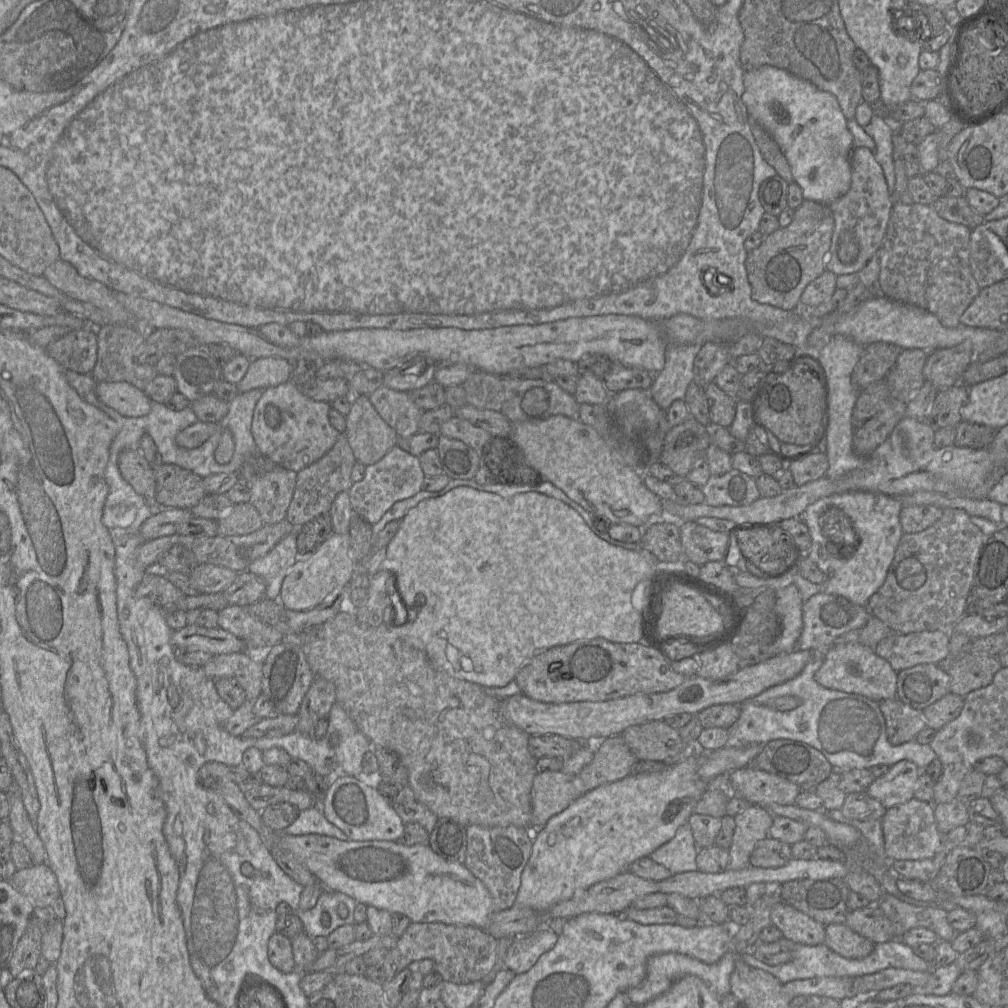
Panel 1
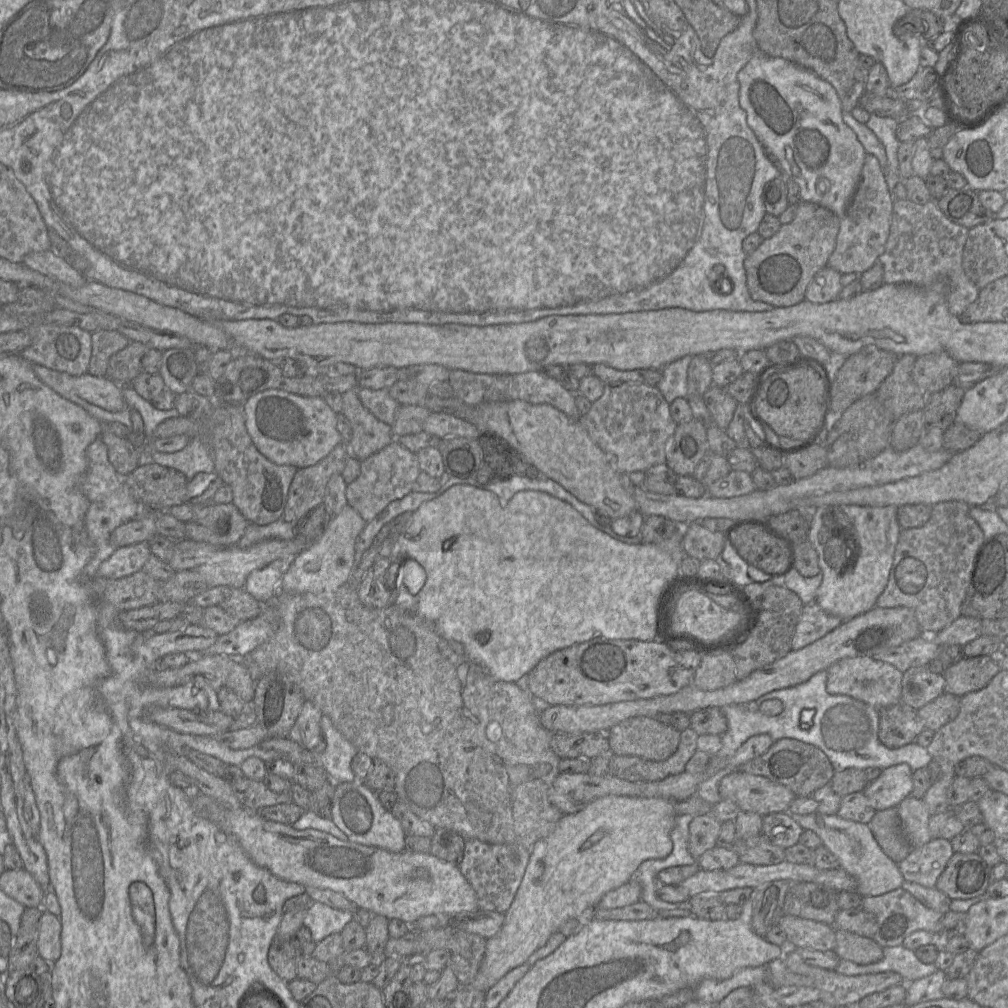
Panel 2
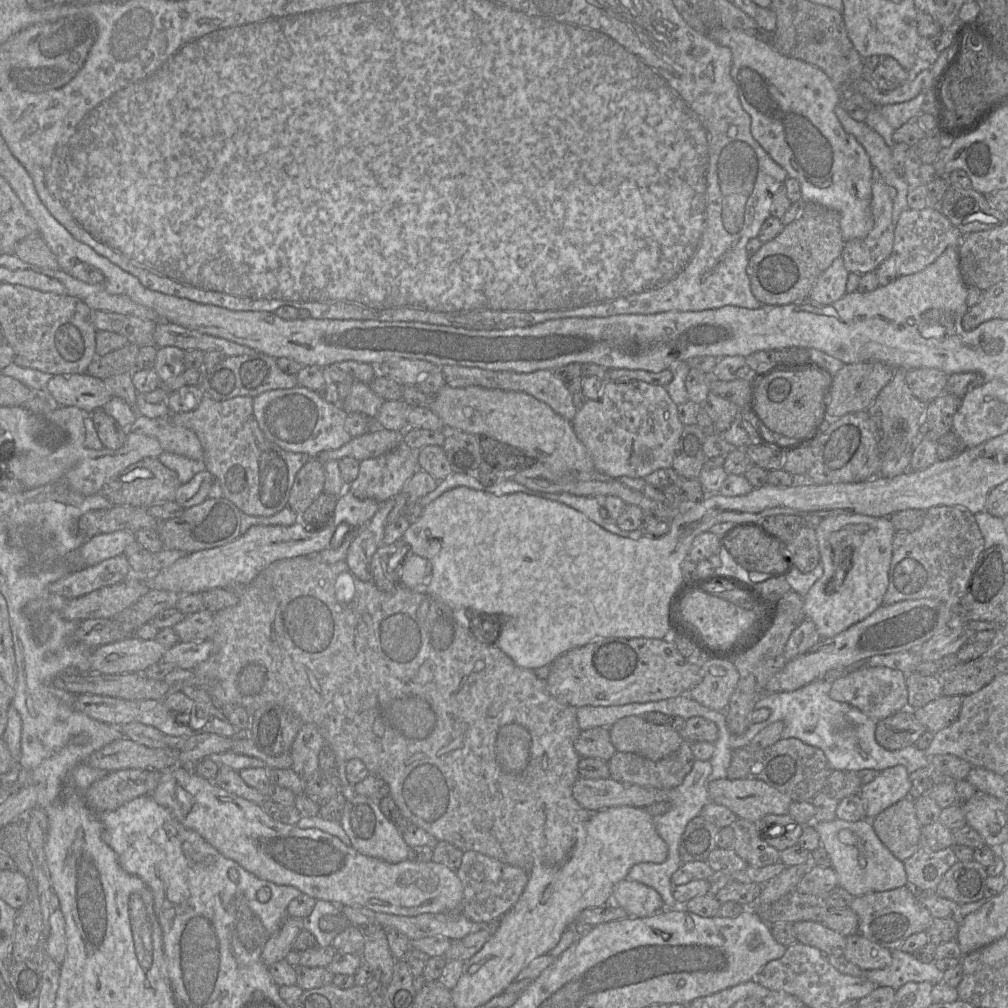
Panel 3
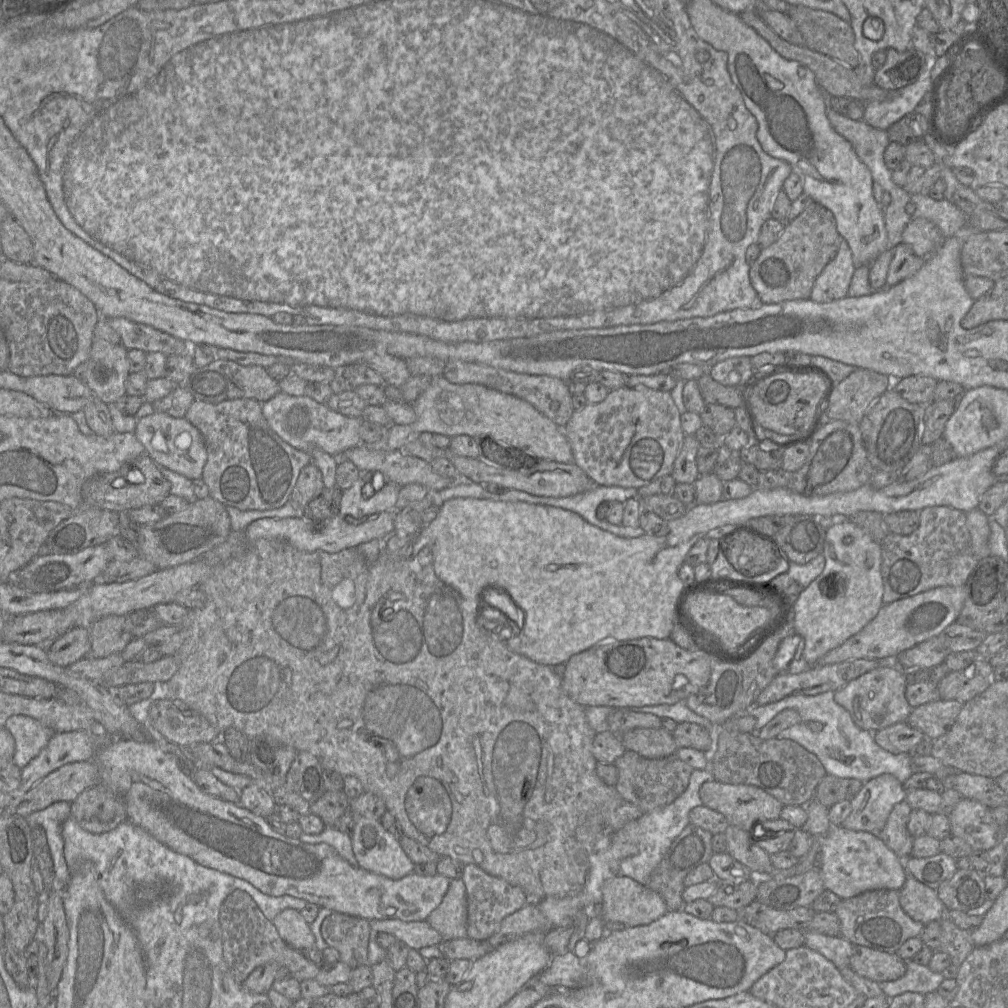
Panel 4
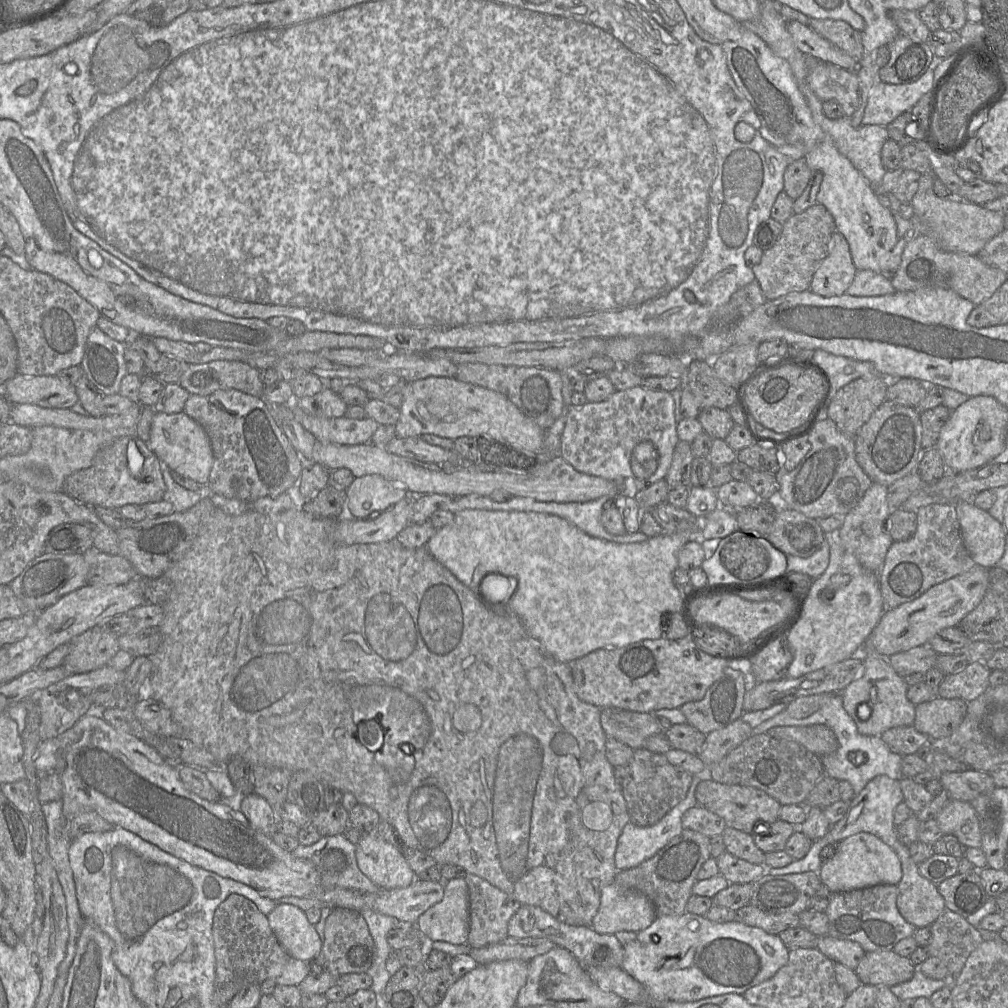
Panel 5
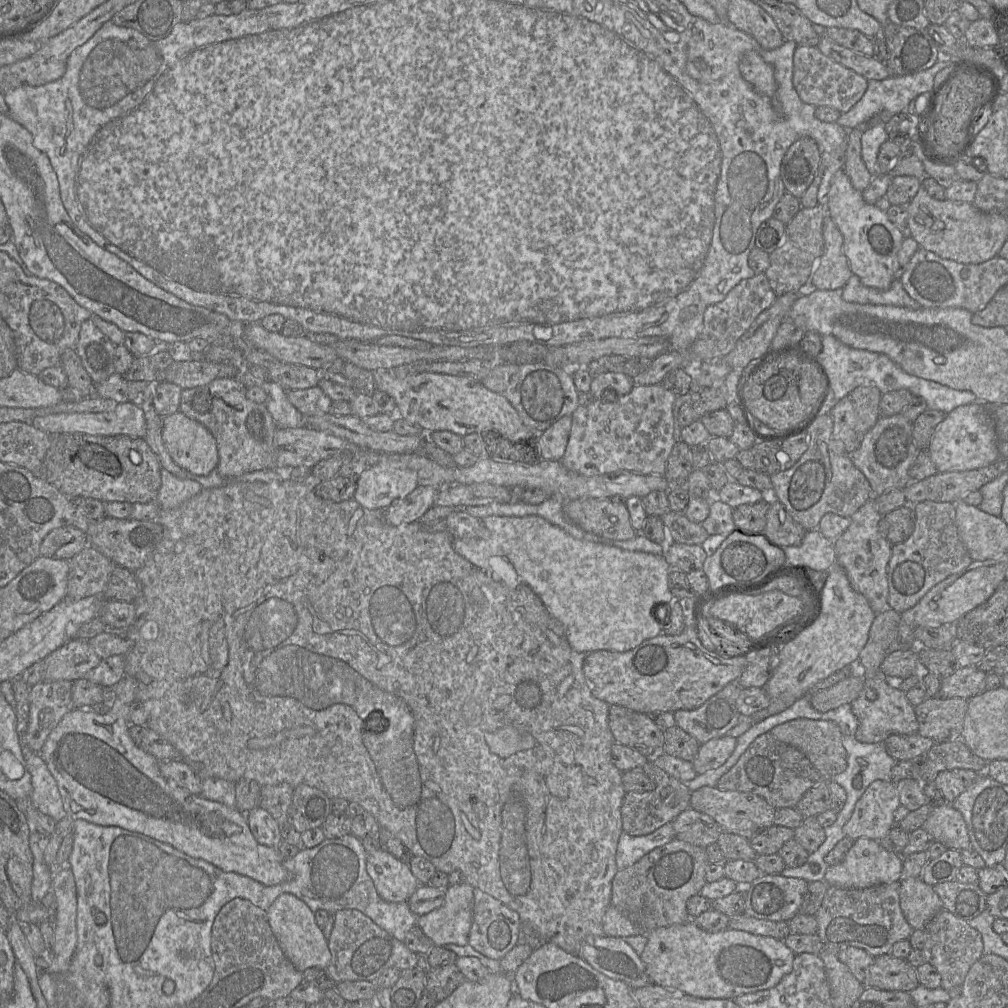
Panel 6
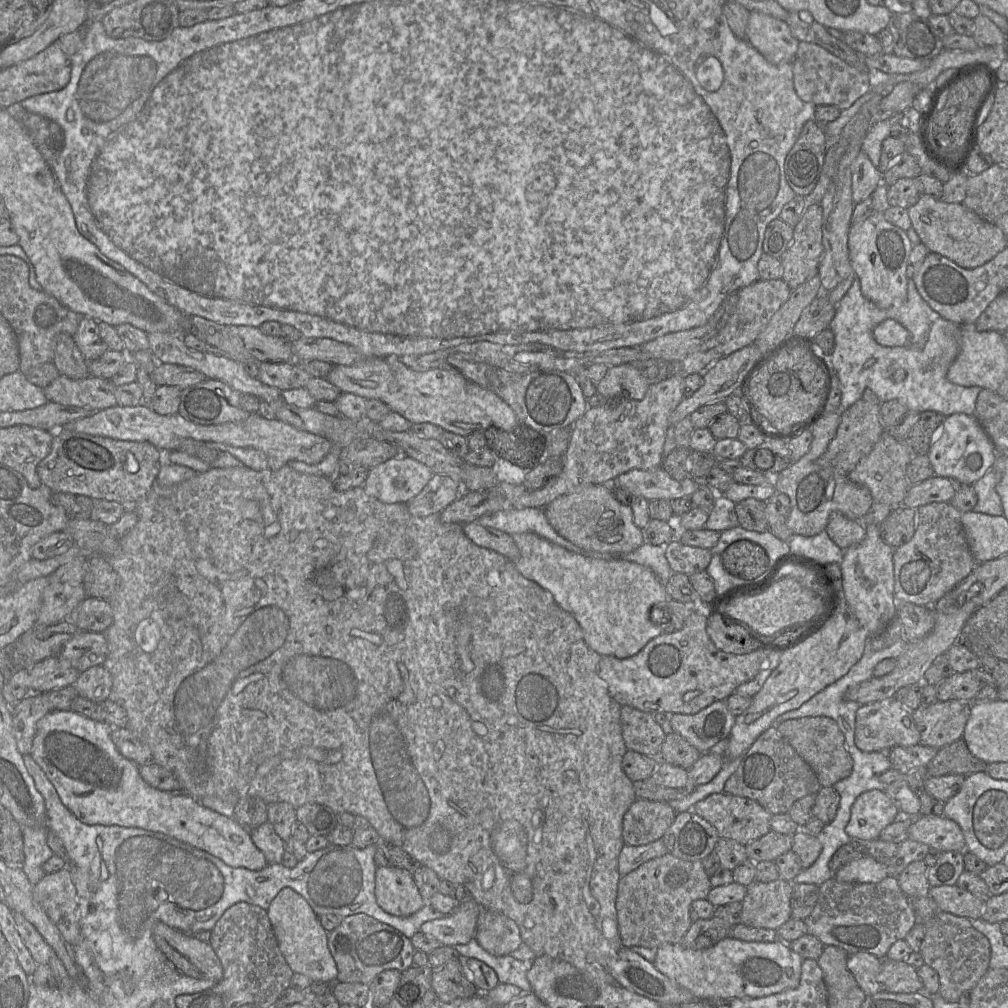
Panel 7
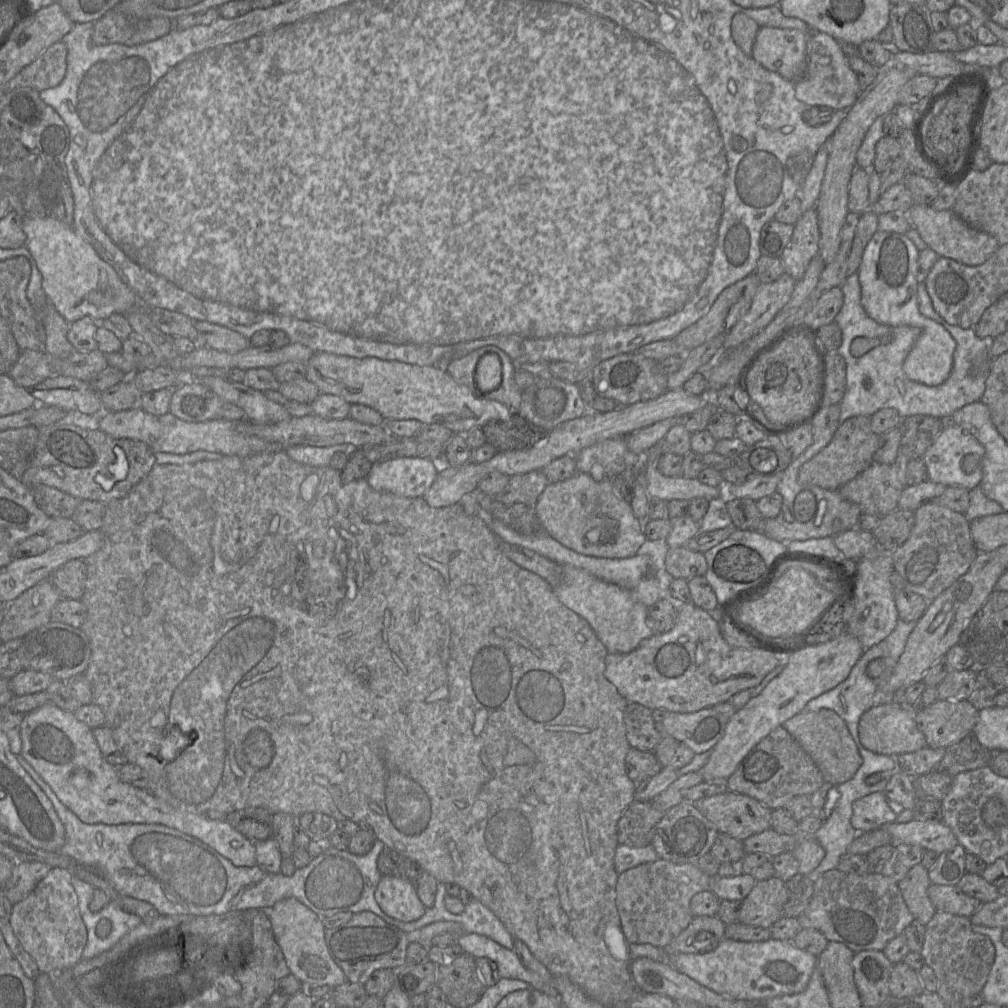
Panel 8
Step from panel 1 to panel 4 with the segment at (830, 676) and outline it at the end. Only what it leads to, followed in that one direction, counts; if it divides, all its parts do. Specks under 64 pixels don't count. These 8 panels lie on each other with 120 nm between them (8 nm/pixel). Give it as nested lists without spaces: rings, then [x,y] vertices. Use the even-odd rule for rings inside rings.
[[[879,661],[880,666],[850,681],[834,692],[834,700],[851,715],[855,724],[861,729],[878,731],[898,722],[907,721],[913,709],[906,699],[906,673],[896,665],[896,661]]]

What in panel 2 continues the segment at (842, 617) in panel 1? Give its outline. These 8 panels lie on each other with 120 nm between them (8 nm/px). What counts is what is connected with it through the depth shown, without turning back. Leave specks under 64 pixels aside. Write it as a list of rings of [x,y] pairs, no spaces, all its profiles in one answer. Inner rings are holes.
[[[816,602],[804,605],[794,631],[791,649],[802,649],[824,637],[842,623],[841,618],[827,613]]]

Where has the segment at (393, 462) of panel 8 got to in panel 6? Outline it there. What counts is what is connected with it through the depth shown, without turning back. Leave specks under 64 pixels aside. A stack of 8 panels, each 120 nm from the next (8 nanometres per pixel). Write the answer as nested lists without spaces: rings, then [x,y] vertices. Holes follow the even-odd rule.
[[[389,464],[360,468],[353,499],[370,510],[384,510],[394,500],[403,498],[418,486],[415,471]]]

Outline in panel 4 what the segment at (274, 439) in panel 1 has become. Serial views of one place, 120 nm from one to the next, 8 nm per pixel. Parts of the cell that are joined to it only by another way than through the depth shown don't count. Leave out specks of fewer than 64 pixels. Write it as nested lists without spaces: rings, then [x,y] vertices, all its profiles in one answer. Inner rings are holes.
[[[279,392],[262,403],[262,413],[272,430],[298,450],[305,451],[318,447],[331,456],[338,457],[362,444],[360,437],[362,418],[342,415],[306,395],[292,396]]]

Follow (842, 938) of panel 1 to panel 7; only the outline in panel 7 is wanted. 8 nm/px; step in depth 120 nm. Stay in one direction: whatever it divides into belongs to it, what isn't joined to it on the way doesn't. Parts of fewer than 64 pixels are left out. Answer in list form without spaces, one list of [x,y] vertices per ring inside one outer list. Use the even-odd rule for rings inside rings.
[[[883,959],[878,982],[882,990],[891,993],[914,993],[923,991],[923,983],[917,969],[905,960]]]

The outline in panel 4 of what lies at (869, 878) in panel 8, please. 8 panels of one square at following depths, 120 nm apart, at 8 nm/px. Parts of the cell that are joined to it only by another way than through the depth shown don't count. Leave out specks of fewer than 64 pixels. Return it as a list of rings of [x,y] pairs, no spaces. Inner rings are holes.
[[[876,889],[842,899],[834,912],[840,920],[840,935],[854,945],[897,953],[902,944],[913,937],[920,937],[925,925],[913,920],[900,905],[900,891]]]

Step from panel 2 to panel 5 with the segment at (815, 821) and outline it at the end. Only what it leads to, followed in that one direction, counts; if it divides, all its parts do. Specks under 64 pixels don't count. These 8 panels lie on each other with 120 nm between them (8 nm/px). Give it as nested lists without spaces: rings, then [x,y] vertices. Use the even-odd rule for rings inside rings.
[[[860,832],[838,843],[832,859],[819,870],[821,883],[833,893],[867,888],[875,885],[898,885],[903,877],[902,865],[896,852],[877,836]]]

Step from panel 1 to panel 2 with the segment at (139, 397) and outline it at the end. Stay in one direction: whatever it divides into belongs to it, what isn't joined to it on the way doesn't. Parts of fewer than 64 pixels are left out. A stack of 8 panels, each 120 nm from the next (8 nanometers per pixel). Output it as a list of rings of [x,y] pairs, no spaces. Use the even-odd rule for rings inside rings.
[[[86,373],[74,377],[74,388],[80,398],[104,410],[119,412],[125,408],[123,387],[107,377]]]

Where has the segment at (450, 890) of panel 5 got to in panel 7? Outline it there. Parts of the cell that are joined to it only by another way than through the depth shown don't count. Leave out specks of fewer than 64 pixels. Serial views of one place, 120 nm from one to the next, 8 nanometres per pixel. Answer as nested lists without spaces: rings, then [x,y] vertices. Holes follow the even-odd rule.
[[[471,899],[443,918],[423,923],[420,931],[440,941],[444,946],[466,944],[475,936],[477,919],[482,907]]]

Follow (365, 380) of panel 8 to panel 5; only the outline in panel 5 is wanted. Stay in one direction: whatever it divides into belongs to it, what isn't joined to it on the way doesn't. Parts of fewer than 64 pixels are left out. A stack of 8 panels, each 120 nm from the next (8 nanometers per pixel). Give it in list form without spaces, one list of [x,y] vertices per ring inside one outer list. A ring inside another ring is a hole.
[[[430,376],[424,379],[408,382],[406,384],[404,390],[404,399],[402,402],[400,410],[400,417],[398,422],[395,424],[395,432],[396,438],[408,438],[414,436],[422,436],[424,434],[435,434],[437,436],[451,438],[453,440],[462,437],[462,436],[470,436],[470,437],[478,437],[480,435],[492,437],[506,445],[513,447],[516,450],[520,450],[522,452],[533,452],[533,453],[542,453],[543,456],[543,440],[544,440],[544,431],[535,421],[526,416],[512,401],[510,401],[507,397],[498,393],[492,389],[487,389],[480,385],[475,385],[467,382],[463,382],[458,380],[456,377],[436,377]]]

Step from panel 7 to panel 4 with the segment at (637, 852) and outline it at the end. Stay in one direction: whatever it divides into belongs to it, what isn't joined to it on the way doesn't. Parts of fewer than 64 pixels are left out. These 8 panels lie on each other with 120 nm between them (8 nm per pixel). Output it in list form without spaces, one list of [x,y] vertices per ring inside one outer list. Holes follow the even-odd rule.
[[[694,769],[691,773],[687,789],[671,804],[648,813],[644,813],[641,817],[630,821],[623,826],[625,834],[627,834],[637,844],[639,852],[636,855],[624,858],[621,861],[619,868],[620,875],[630,877],[648,887],[648,882],[652,872],[661,862],[673,840],[690,823],[690,811],[697,806],[703,805],[699,796],[701,785],[712,779],[714,778],[710,769]]]

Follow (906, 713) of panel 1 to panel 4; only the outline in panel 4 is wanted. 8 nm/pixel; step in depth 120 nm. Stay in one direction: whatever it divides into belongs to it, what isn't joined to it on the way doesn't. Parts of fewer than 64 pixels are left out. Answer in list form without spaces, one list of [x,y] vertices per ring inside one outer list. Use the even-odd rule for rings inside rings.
[[[907,721],[898,722],[875,732],[875,742],[884,750],[892,754],[911,753],[912,749],[921,742],[924,734],[913,727]]]

